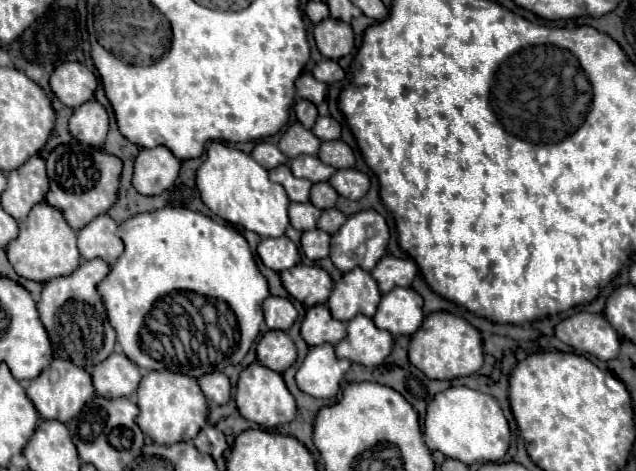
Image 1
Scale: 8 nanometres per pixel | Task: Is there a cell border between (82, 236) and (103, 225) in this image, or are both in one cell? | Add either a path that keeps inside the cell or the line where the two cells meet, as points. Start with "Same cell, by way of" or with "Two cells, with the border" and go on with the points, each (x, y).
Same cell, by way of (92, 234)

